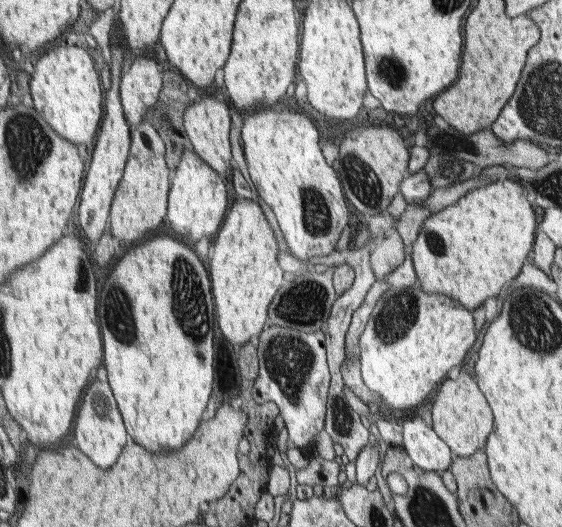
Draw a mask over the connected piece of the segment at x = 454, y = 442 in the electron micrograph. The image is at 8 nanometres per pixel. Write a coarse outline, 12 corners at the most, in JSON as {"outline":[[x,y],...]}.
{"outline":[[467,373],[440,384],[434,430],[460,457],[495,429],[487,395]]}

